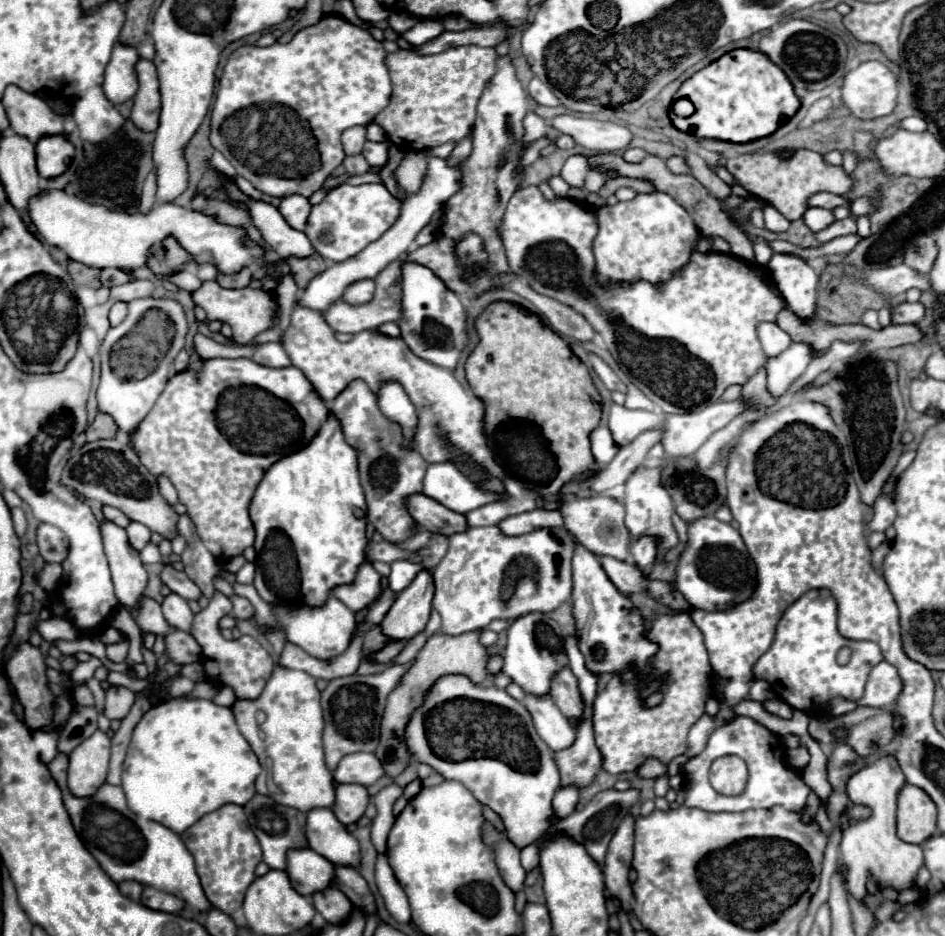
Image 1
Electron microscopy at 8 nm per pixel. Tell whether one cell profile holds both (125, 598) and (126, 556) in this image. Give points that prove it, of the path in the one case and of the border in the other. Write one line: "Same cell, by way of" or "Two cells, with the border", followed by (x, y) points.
Same cell, by way of (125, 577)

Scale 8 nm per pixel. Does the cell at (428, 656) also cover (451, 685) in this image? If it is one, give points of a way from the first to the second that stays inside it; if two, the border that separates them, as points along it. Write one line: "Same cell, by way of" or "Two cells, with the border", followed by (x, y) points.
Two cells, with the border (410, 721), (412, 714), (424, 703), (424, 698), (428, 697), (432, 686), (441, 677), (464, 675), (475, 685), (485, 684)

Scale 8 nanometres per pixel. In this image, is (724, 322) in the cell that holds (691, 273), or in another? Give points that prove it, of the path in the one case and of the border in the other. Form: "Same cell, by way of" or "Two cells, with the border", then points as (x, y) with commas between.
Same cell, by way of (690, 291), (698, 298), (711, 314)

